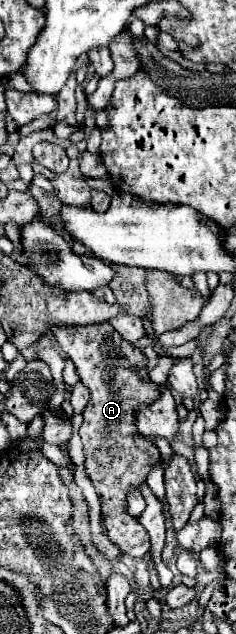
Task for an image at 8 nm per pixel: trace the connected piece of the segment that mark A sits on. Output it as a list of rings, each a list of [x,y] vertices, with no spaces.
[[[109,322],[53,328],[53,336],[75,362],[81,382],[91,390],[91,400],[83,410],[79,436],[85,450],[85,472],[97,488],[107,536],[121,548],[121,552],[131,558],[143,558],[149,552],[149,534],[135,516],[125,512],[125,496],[129,486],[139,488],[147,480],[149,470],[159,464],[161,458],[157,446],[139,436],[135,426],[137,406],[155,402],[161,396],[159,386],[147,378],[147,358],[143,352],[135,350],[133,344],[117,336]]]

